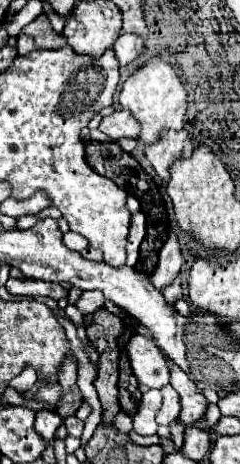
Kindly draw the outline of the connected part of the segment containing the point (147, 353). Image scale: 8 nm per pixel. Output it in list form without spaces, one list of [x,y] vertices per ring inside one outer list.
[[[136,334],[136,338],[128,342],[128,356],[140,384],[146,384],[148,388],[162,388],[170,384],[170,368],[166,364],[166,356],[150,338]]]

